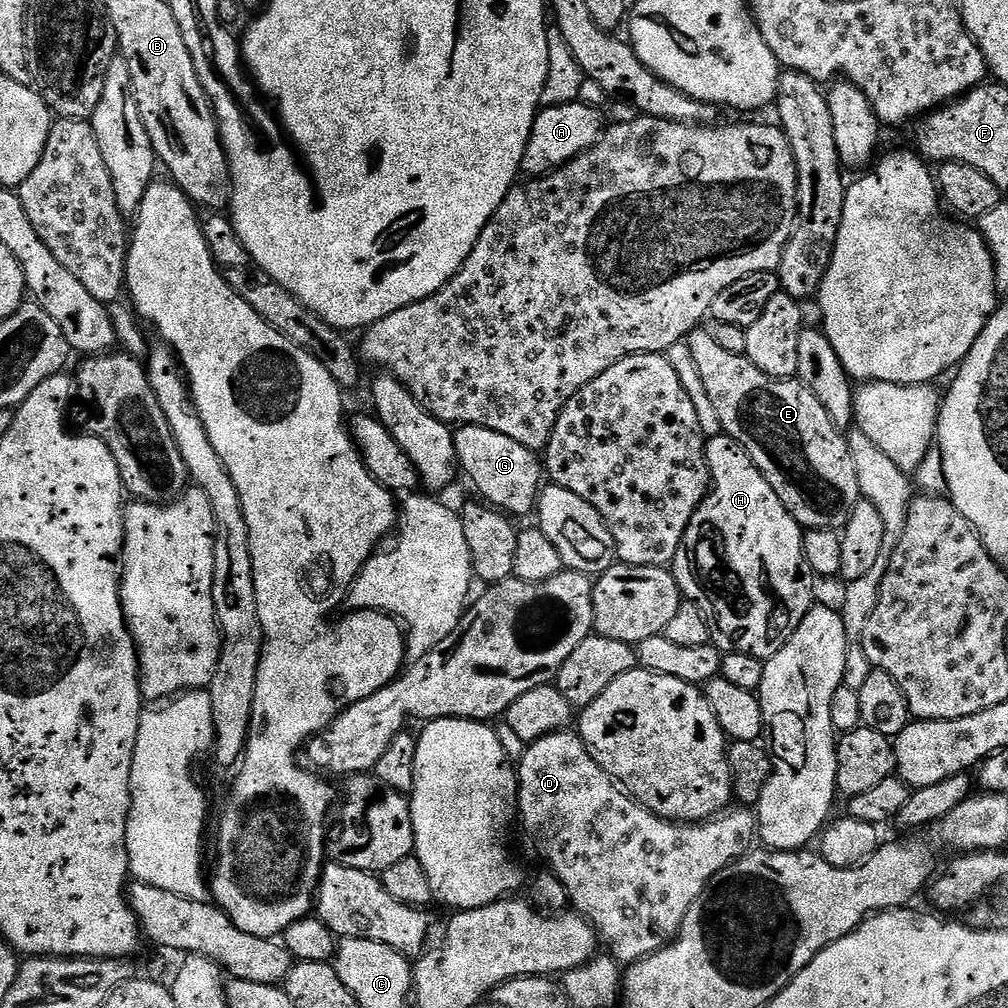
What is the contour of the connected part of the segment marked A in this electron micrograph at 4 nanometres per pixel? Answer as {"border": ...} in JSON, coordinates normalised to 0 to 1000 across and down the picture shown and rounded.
{"border":[[[578,101],[554,104],[549,107],[537,106],[532,112],[532,120],[526,133],[526,141],[522,145],[519,170],[525,176],[541,175],[556,167],[559,163],[564,163],[573,153],[577,153],[583,147],[587,147],[595,139],[595,133],[601,126],[601,120],[595,116],[591,107],[586,107]]]}

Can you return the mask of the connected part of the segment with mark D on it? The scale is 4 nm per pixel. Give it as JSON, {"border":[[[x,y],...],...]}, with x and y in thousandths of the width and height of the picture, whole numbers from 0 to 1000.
{"border":[[[570,725],[548,726],[544,730],[534,732],[529,738],[523,739],[519,745],[520,751],[517,752],[516,758],[514,754],[515,813],[520,813],[520,821],[528,828],[528,833],[532,836],[533,843],[540,848],[540,853],[544,856],[541,858],[546,859],[546,863],[556,872],[558,879],[562,879],[566,900],[590,921],[592,930],[597,934],[598,939],[600,937],[604,940],[600,941],[616,957],[622,958],[630,956],[633,952],[640,952],[642,948],[649,947],[654,940],[659,940],[661,938],[666,937],[671,932],[672,927],[675,926],[675,920],[685,903],[685,899],[688,899],[690,892],[698,886],[700,879],[708,871],[708,867],[712,867],[722,857],[727,857],[733,849],[737,849],[739,845],[747,840],[748,834],[751,832],[750,808],[742,800],[730,800],[717,808],[707,810],[704,813],[693,815],[658,813],[653,808],[649,808],[644,802],[638,802],[632,794],[628,794],[606,770],[601,768],[601,764],[597,764],[597,760],[593,760],[593,756],[589,756],[589,752],[583,746],[582,740],[576,736],[574,729]]]}

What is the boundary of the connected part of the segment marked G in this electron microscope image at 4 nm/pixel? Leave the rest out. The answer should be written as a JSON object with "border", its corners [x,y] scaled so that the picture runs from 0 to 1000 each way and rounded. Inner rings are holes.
{"border":[[[462,421],[451,426],[452,459],[468,475],[470,483],[476,487],[475,495],[505,513],[531,509],[538,487],[538,456],[518,438],[494,431],[494,427],[482,427],[478,423]]]}

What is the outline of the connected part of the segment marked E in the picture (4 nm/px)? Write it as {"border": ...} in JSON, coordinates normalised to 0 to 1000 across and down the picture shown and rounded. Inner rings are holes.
{"border":[[[695,323],[688,327],[681,339],[685,343],[685,351],[688,355],[688,363],[692,363],[692,372],[696,375],[696,383],[700,383],[700,391],[704,391],[704,399],[708,399],[708,407],[712,407],[715,426],[721,432],[728,434],[740,445],[748,458],[748,462],[752,462],[752,466],[758,471],[760,478],[764,478],[768,490],[772,490],[772,494],[780,502],[780,506],[784,506],[784,510],[794,520],[795,525],[835,526],[839,522],[842,510],[855,494],[853,483],[851,482],[851,466],[847,466],[847,454],[841,445],[838,430],[829,424],[829,420],[823,415],[823,411],[819,411],[815,399],[812,399],[810,392],[802,386],[800,381],[794,380],[793,376],[765,377],[763,373],[756,371],[756,367],[752,367],[752,363],[748,363],[748,359],[744,359],[741,353],[724,351],[717,343],[712,343],[712,339],[706,334],[705,328],[701,324]]]}

